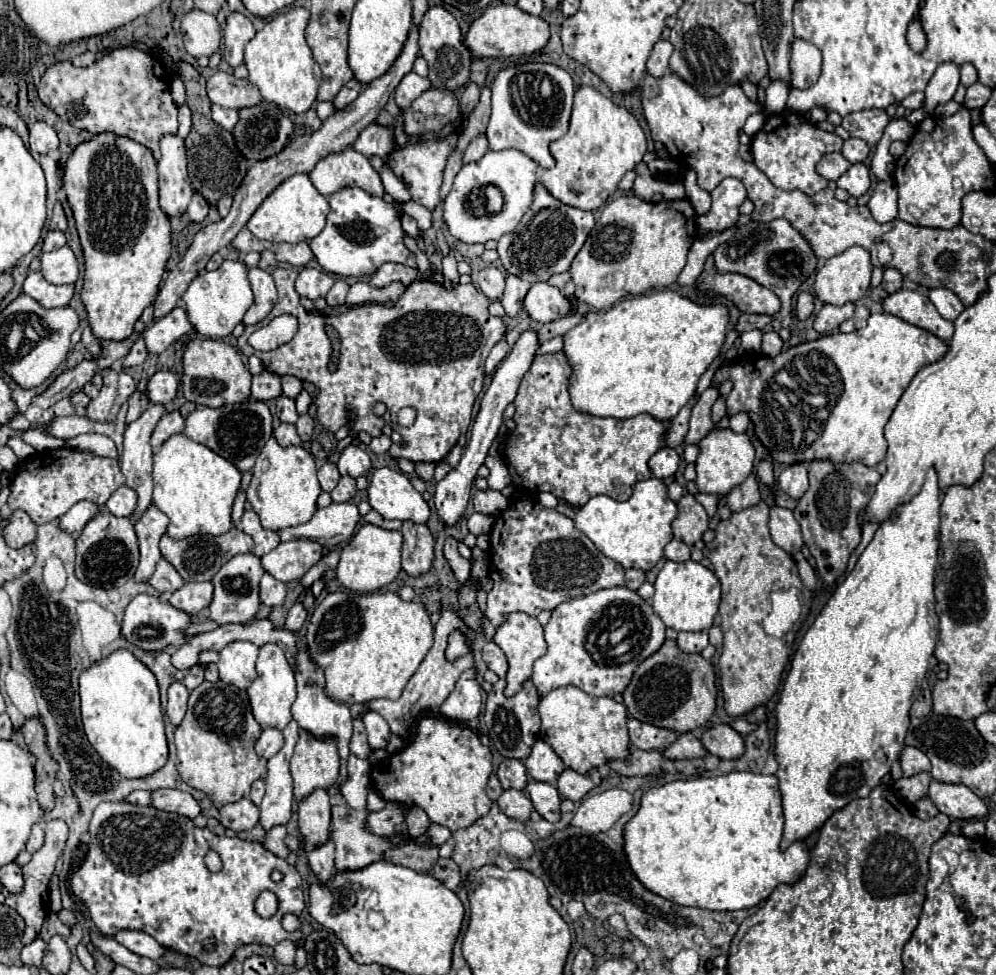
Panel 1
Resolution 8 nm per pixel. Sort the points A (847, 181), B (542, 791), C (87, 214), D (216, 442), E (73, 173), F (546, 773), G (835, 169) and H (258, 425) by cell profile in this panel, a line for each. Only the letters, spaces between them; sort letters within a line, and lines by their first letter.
A
B
C E
D H
F
G

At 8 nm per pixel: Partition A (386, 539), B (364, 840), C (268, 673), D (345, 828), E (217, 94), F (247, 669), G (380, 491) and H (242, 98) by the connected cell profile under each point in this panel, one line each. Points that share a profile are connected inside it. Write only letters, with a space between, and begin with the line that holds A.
A
B D
C
E H
F
G

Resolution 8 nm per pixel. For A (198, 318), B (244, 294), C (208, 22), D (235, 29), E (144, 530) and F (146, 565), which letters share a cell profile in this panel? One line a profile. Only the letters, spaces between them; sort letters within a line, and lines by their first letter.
A B
C
D
E F

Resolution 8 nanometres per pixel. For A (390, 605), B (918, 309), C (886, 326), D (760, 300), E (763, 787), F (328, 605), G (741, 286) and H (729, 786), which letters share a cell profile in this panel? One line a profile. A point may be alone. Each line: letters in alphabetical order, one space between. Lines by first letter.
A F
B
C
D G
E H

